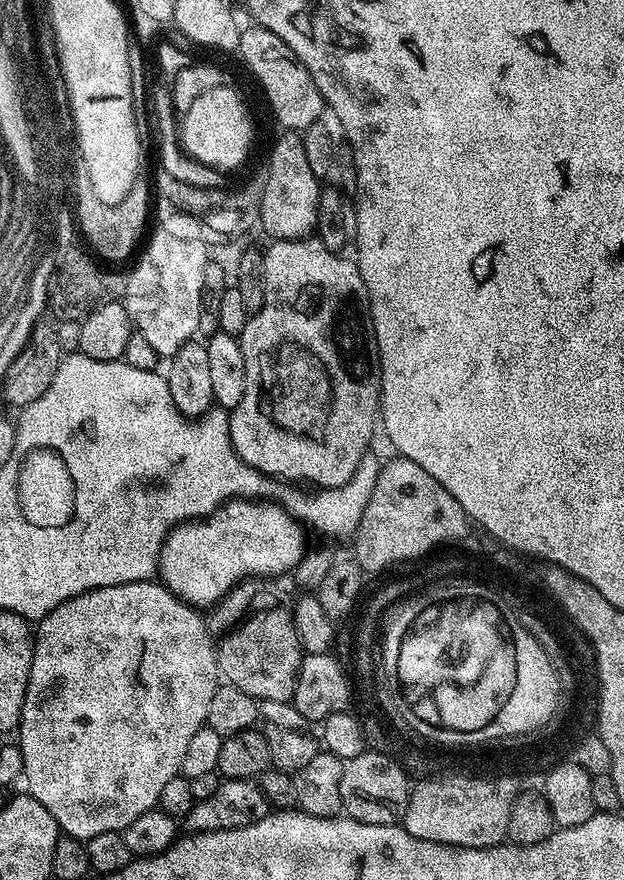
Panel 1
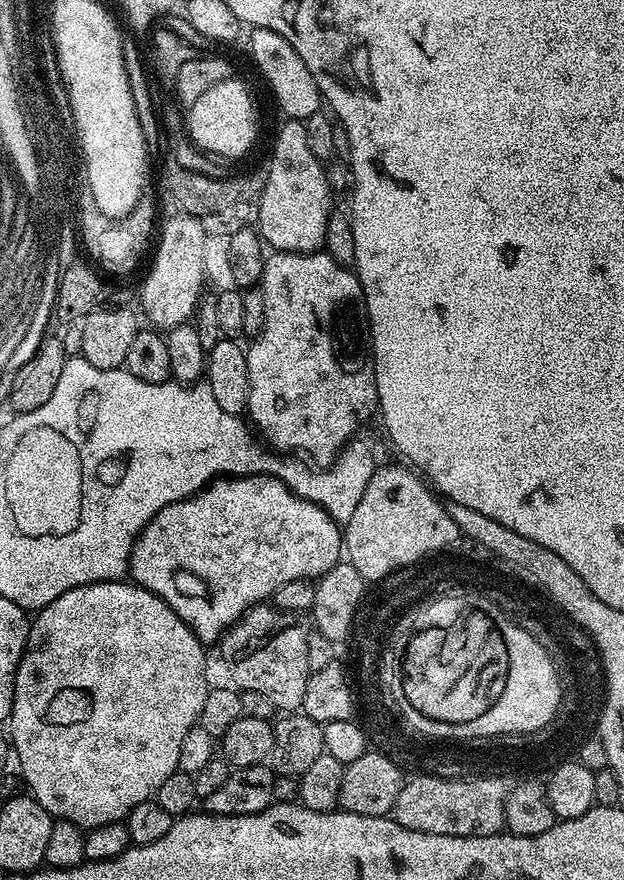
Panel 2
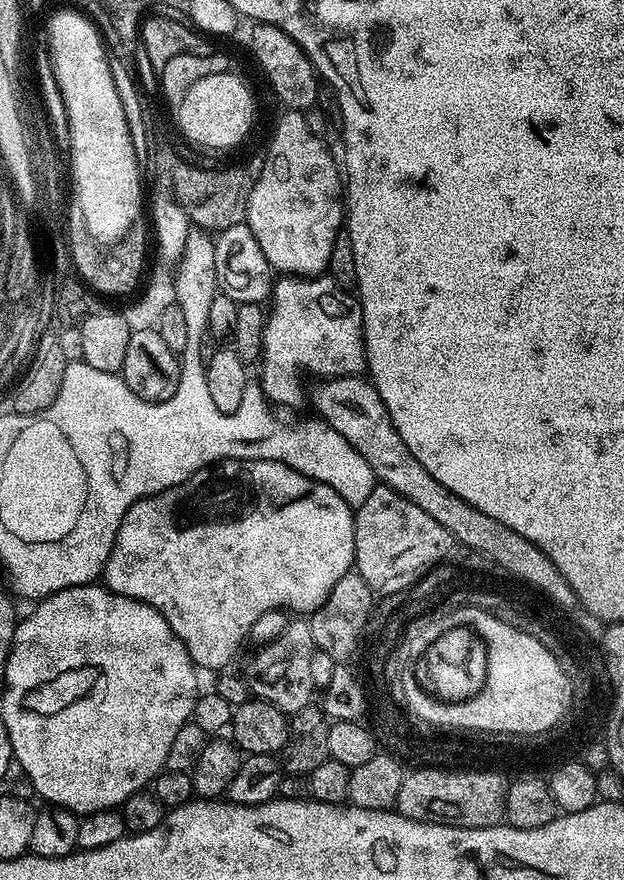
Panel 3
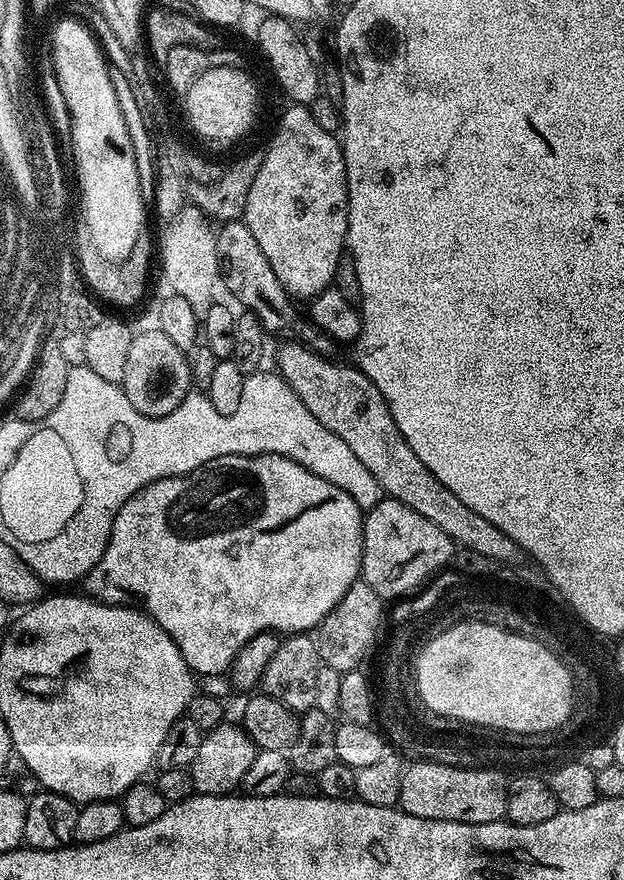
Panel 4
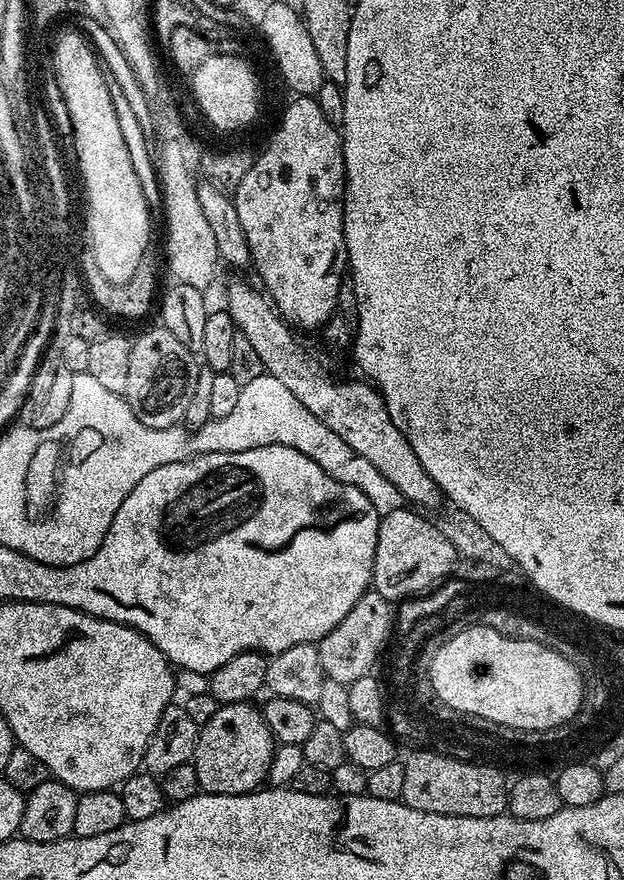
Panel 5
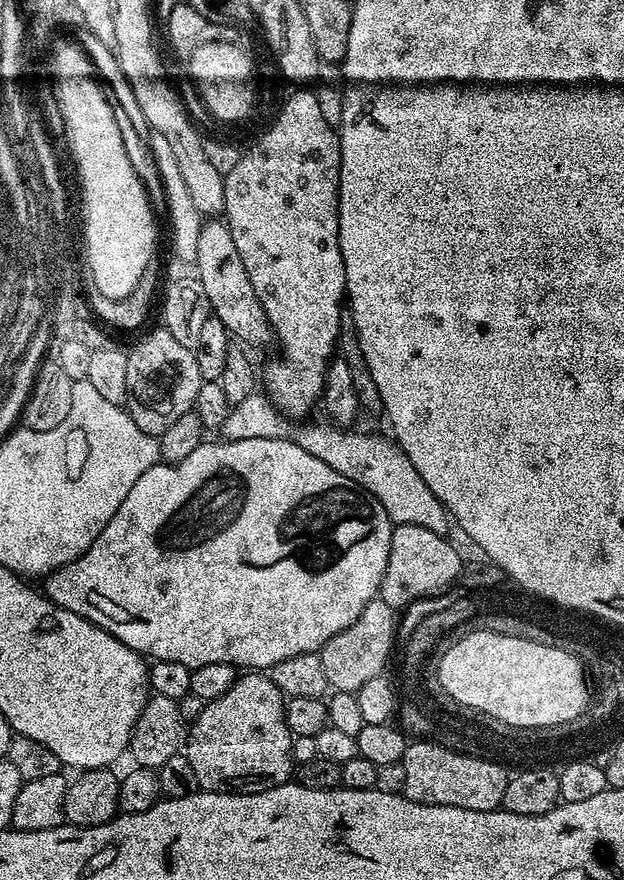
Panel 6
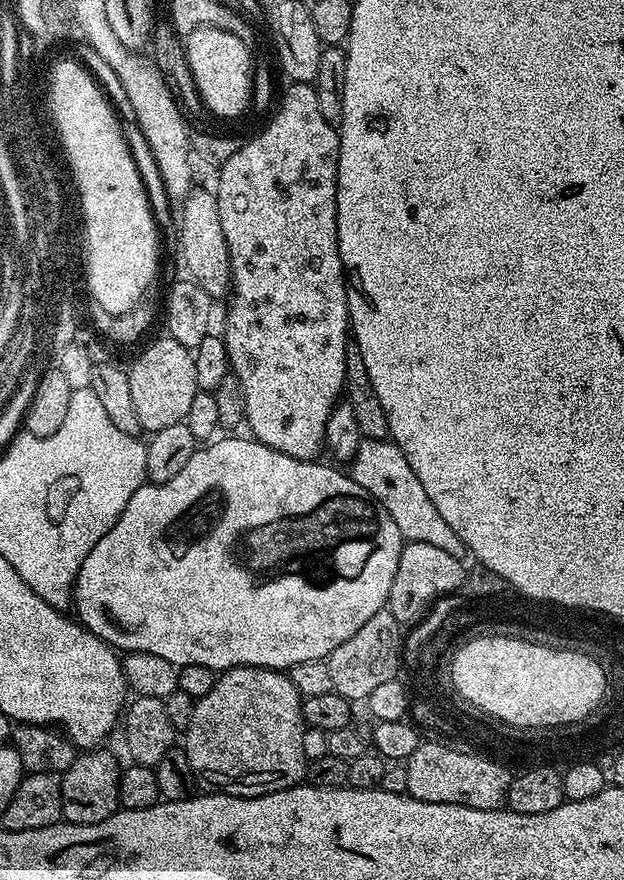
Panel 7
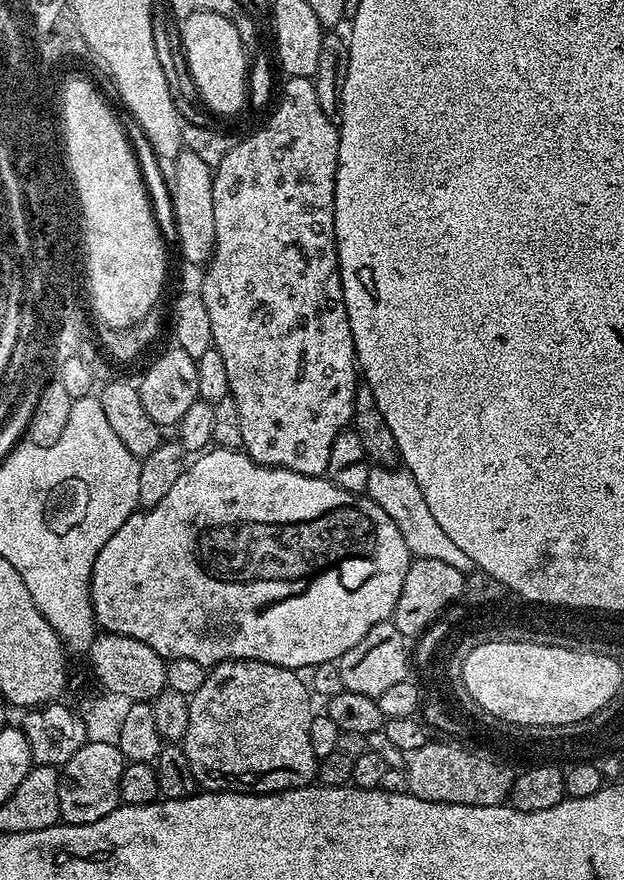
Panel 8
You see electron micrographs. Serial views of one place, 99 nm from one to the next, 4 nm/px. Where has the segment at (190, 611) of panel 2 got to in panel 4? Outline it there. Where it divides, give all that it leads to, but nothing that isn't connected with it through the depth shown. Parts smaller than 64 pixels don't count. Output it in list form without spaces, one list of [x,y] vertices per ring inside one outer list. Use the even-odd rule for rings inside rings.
[[[277,455],[223,456],[206,462],[201,468],[188,472],[185,476],[155,480],[153,484],[147,484],[142,491],[135,492],[122,506],[122,510],[118,510],[104,557],[88,571],[82,581],[82,587],[87,595],[106,604],[141,604],[143,611],[147,612],[154,622],[158,622],[158,626],[162,626],[162,630],[166,630],[170,638],[174,638],[178,650],[182,650],[182,658],[186,658],[193,673],[200,675],[201,672],[204,676],[219,677],[231,669],[232,659],[238,654],[241,646],[250,642],[250,638],[254,638],[259,632],[308,634],[319,629],[326,614],[330,614],[330,610],[338,606],[342,594],[346,594],[346,590],[350,590],[350,586],[356,583],[361,575],[363,529],[364,512],[358,506],[358,502],[354,502],[354,498],[350,498],[346,490],[338,490],[338,486],[326,482],[326,478],[318,478],[318,474],[306,470],[306,466]]]

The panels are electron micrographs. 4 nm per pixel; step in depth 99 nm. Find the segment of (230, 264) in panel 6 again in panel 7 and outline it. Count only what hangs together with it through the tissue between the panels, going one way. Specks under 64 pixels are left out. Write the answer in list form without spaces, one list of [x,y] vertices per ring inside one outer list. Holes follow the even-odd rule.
[[[192,190],[178,208],[178,232],[180,228],[180,260],[191,281],[212,298],[227,297],[232,282],[230,258],[226,250],[226,238],[222,234],[222,218],[218,218],[218,202],[215,191]]]

